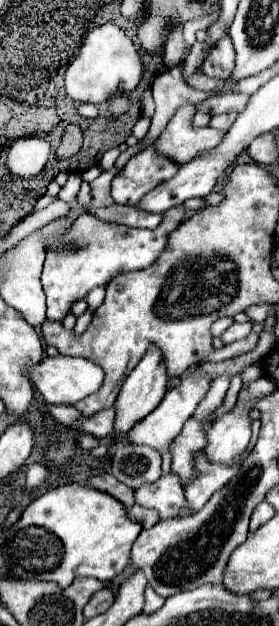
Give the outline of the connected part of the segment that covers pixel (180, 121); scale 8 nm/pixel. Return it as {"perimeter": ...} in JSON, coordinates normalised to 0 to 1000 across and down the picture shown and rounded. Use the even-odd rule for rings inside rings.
{"perimeter":[[[695,166],[652,169],[602,195],[573,220],[552,227],[566,243],[609,249],[638,262],[681,259],[688,252],[767,240],[810,217],[810,211],[789,211],[774,204],[695,204],[681,198],[695,185],[688,176]]]}

